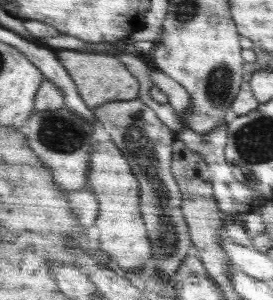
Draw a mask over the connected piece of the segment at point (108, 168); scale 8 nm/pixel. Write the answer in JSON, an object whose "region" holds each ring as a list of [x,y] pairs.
{"region":[[[110,139],[98,142],[91,151],[91,171],[88,185],[99,203],[99,214],[95,226],[99,228],[99,246],[111,258],[109,266],[123,274],[148,266],[153,257],[153,243],[150,241],[146,221],[142,215],[141,183],[131,171],[129,160]]]}

